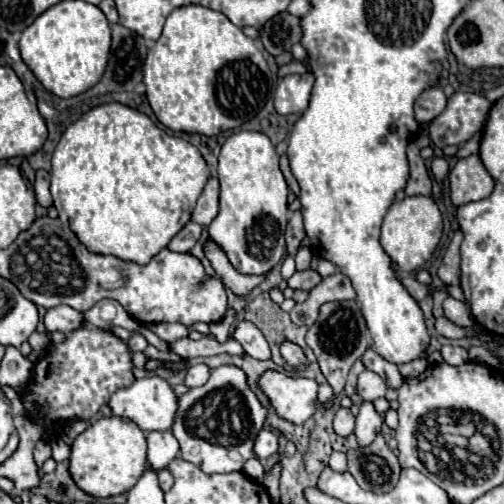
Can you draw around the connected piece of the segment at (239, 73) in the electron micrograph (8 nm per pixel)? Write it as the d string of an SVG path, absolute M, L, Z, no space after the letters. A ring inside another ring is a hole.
M200 5L178 7L168 15L162 37L144 61L144 85L162 125L208 137L254 119L276 89L260 41L246 37L226 15Z

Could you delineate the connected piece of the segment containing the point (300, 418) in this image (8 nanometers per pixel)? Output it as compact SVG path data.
M268 369L258 377L258 387L276 415L294 425L302 425L316 411L318 383L314 379Z

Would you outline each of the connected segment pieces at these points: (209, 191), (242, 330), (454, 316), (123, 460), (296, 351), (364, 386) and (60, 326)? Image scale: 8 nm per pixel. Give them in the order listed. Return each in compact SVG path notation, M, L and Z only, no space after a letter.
M210 177L194 211L192 211L192 221L200 225L210 225L210 221L218 215L218 191L220 183L216 177Z
M242 319L236 327L234 327L234 333L232 333L232 339L236 339L244 351L256 359L270 359L270 347L264 339L264 335L260 333L260 329L252 323L252 321L246 321Z
M448 297L443 303L443 309L444 315L446 315L452 323L456 323L458 327L464 327L464 329L466 329L466 327L472 327L472 325L474 325L474 321L472 321L472 313L468 313L466 303Z
M104 417L74 439L68 469L84 493L92 497L112 497L136 485L146 467L146 439L138 425L122 417Z
M284 341L284 343L282 343L280 353L282 353L282 357L286 359L286 363L288 363L290 367L300 367L300 365L306 363L306 357L304 357L302 349L300 349L298 345L290 343L290 341Z
M364 369L364 371L358 375L358 385L356 385L356 389L358 389L358 395L360 395L364 401L376 401L376 399L384 397L384 393L386 393L388 387L386 387L386 383L384 383L376 373Z
M58 305L58 307L46 311L44 325L50 333L54 333L54 331L72 333L72 331L84 327L84 313L68 307L68 305Z

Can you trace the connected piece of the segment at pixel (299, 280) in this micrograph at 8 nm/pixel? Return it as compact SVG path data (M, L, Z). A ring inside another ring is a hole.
M308 269L308 271L296 271L296 273L288 279L288 287L312 291L320 281L322 281L322 275L316 273L314 269Z

